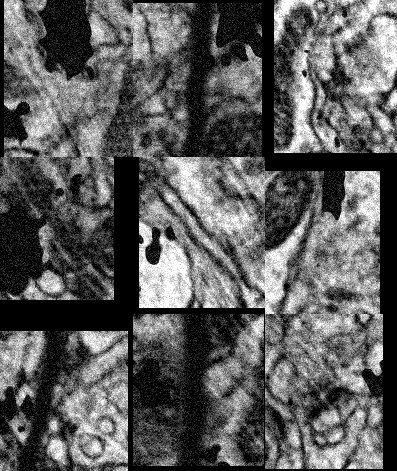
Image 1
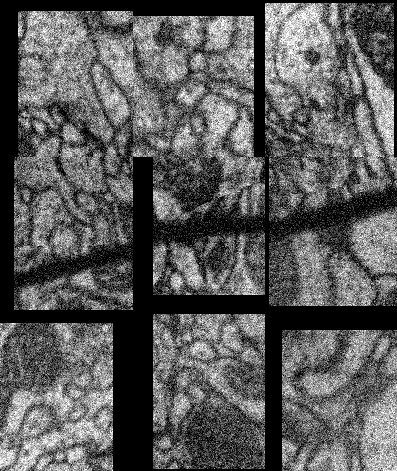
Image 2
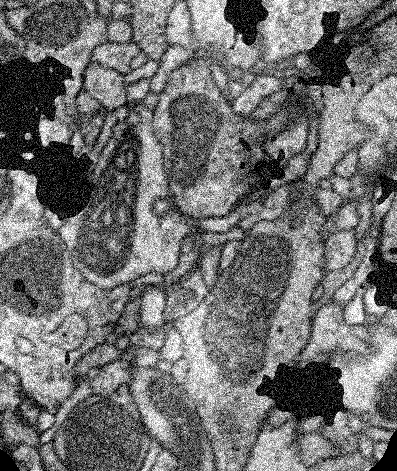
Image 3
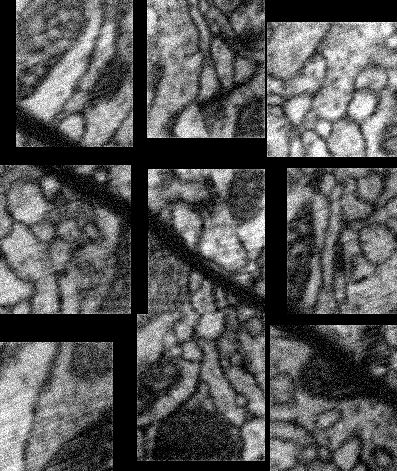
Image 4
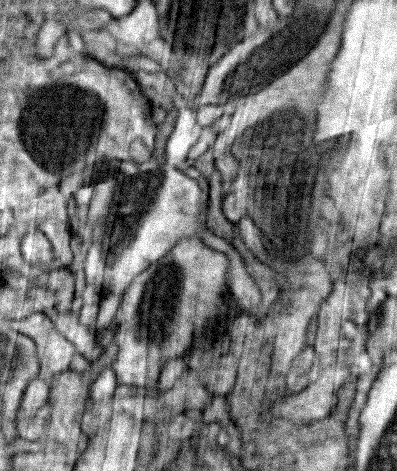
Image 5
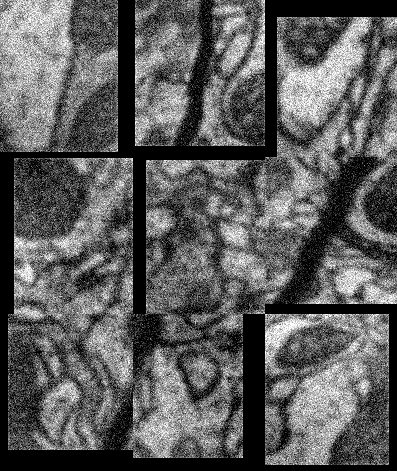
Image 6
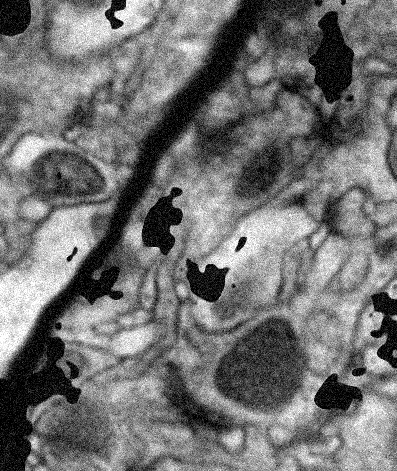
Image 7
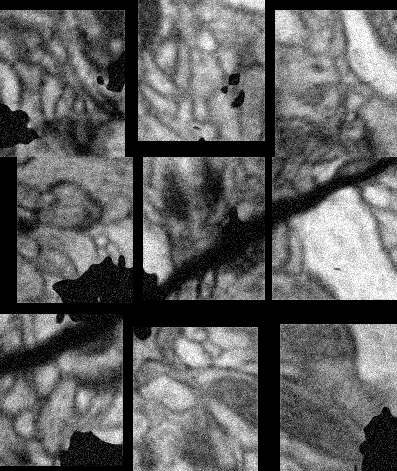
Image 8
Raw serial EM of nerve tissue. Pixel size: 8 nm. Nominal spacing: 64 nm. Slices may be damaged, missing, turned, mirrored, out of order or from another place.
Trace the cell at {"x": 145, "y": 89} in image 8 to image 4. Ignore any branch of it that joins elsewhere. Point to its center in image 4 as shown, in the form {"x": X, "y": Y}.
{"x": 244, "y": 69}

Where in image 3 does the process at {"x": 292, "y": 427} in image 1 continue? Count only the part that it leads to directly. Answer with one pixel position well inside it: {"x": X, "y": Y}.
{"x": 136, "y": 92}

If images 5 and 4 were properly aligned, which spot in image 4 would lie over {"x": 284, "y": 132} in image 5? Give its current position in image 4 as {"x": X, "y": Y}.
{"x": 89, "y": 357}

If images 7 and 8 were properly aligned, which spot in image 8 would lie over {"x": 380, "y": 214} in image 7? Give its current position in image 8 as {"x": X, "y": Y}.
{"x": 34, "y": 199}

